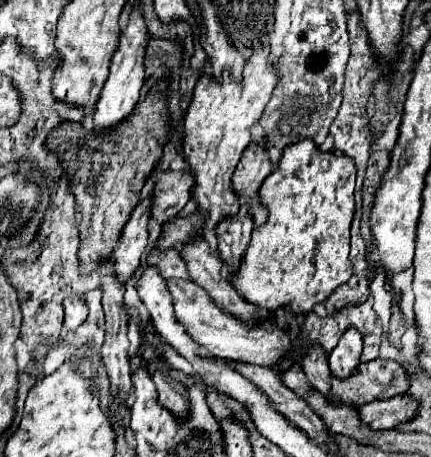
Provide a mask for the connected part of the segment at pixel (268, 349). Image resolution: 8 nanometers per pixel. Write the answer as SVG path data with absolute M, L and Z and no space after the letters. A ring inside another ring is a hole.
M168 279L166 281L172 297L174 297L174 309L178 321L186 327L188 333L192 333L192 339L196 339L208 353L212 353L218 359L230 359L238 363L256 363L256 365L276 365L284 357L288 357L292 349L292 339L288 329L280 329L274 323L258 323L258 325L246 325L238 317L226 315L222 309L218 309L212 301L212 297L190 279Z

